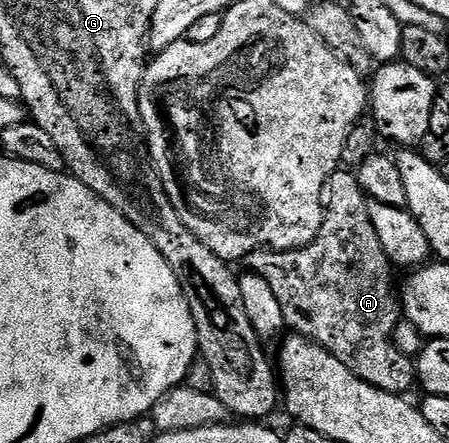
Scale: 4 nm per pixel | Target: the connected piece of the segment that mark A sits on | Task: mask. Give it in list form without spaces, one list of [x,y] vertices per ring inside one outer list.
[[[351,169],[337,170],[326,187],[324,223],[315,240],[300,250],[254,250],[248,255],[246,265],[251,273],[262,276],[262,280],[274,288],[274,296],[278,296],[278,304],[282,304],[285,327],[292,334],[301,334],[303,338],[326,348],[338,356],[338,360],[342,360],[342,364],[346,364],[354,376],[374,384],[374,388],[404,396],[409,393],[407,390],[411,386],[417,385],[416,364],[392,340],[402,321],[402,302],[398,297],[397,283],[396,286],[392,283],[392,262],[386,252],[382,252],[378,232],[374,232],[374,224],[370,224],[369,201]]]

